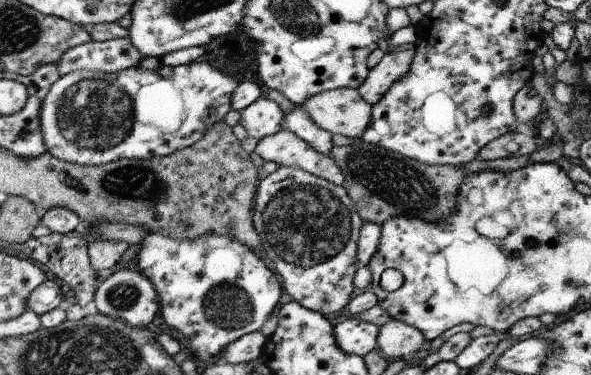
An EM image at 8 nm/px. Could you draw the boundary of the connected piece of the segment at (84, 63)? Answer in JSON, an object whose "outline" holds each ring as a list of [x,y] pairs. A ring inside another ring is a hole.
{"outline":[[[113,37],[105,41],[89,40],[63,51],[56,68],[59,76],[83,70],[113,74],[137,67],[142,59],[128,37]]]}

